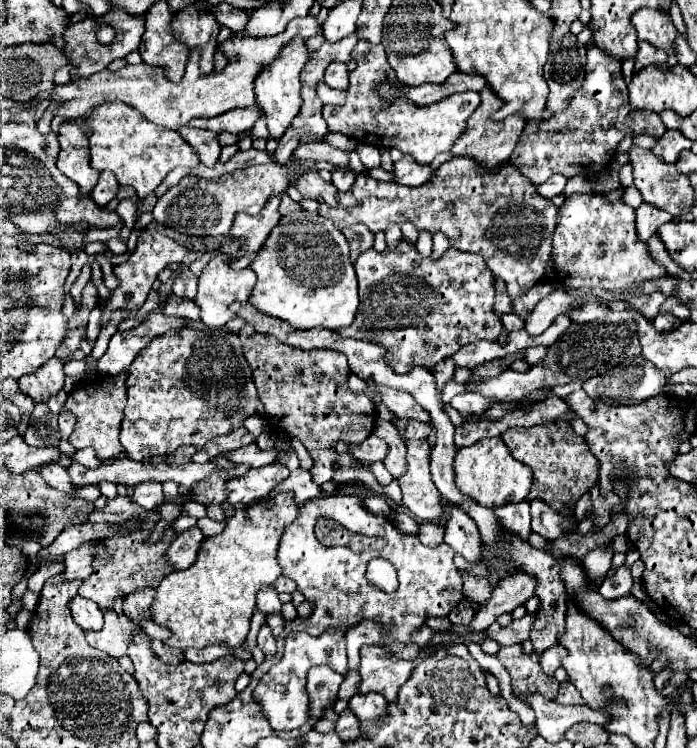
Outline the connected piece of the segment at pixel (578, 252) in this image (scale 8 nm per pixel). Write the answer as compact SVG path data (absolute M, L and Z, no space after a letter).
M573 194L565 198L565 204L559 208L557 228L553 234L553 262L555 274L565 288L629 290L647 280L665 276L665 268L649 258L647 246L635 234L635 210L621 200L609 202L601 194Z

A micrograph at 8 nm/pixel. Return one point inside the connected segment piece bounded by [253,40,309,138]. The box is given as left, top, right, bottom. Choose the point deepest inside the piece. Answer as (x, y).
(278, 90)

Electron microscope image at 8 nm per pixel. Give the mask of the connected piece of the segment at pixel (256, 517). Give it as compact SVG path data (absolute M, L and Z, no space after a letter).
M291 492L279 494L279 496L275 498L275 504L255 504L255 506L251 506L247 512L235 512L229 520L225 520L227 526L225 526L223 534L211 536L211 538L207 538L207 540L203 542L203 546L201 546L201 550L199 550L199 556L197 556L197 560L195 560L195 564L193 564L191 568L179 570L179 572L175 572L175 574L171 572L171 574L159 584L159 588L155 590L155 598L153 598L153 602L151 602L149 612L151 612L151 620L153 620L155 624L159 624L159 626L163 626L163 628L167 628L167 630L171 632L171 636L163 640L163 644L165 644L167 650L185 652L187 648L205 648L205 646L211 646L211 644L229 644L229 646L233 646L233 648L243 646L243 642L247 640L247 634L249 634L249 622L251 622L251 614L253 614L253 608L255 608L255 594L259 592L259 588L261 588L263 584L273 584L273 582L281 576L281 566L277 564L279 538L281 538L281 534L283 534L283 528L285 528L287 524L291 524L291 522L297 518L297 514L299 514L299 504L295 504Z

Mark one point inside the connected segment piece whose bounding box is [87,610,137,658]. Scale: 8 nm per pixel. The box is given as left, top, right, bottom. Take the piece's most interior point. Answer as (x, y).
(117, 634)

